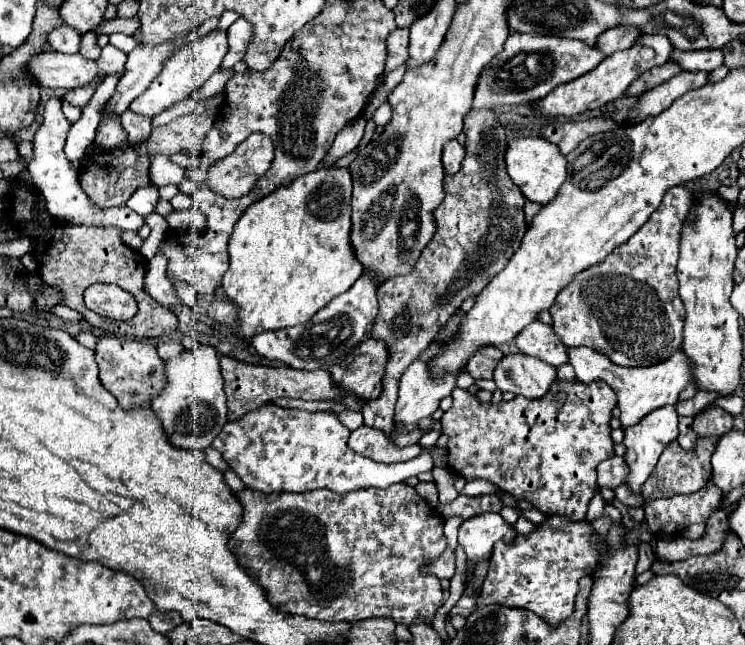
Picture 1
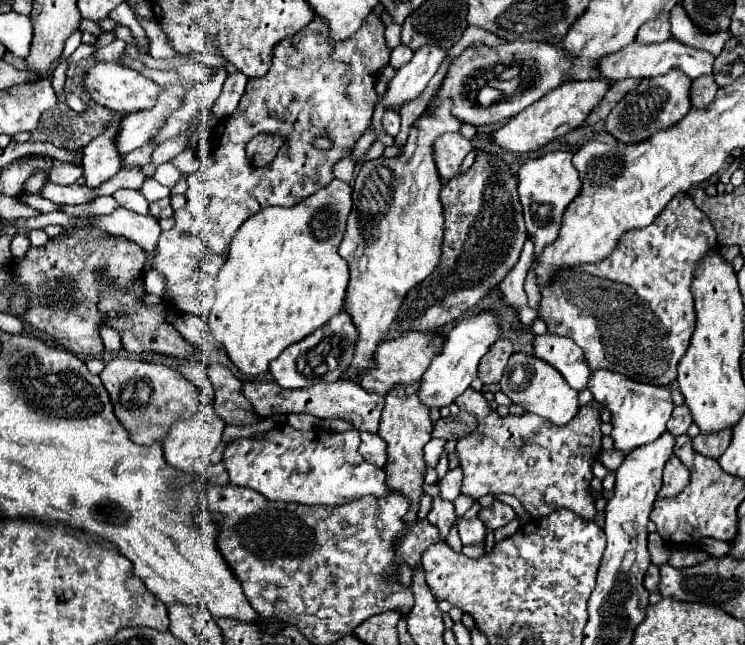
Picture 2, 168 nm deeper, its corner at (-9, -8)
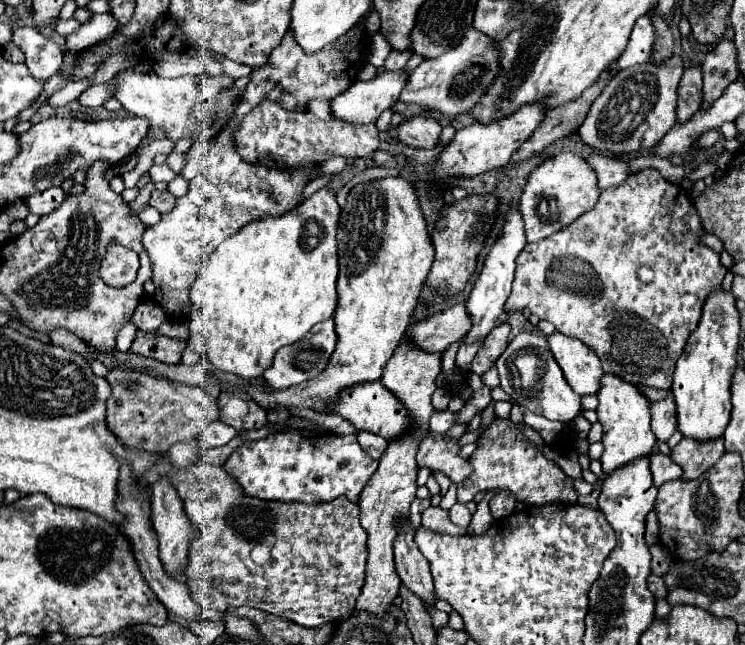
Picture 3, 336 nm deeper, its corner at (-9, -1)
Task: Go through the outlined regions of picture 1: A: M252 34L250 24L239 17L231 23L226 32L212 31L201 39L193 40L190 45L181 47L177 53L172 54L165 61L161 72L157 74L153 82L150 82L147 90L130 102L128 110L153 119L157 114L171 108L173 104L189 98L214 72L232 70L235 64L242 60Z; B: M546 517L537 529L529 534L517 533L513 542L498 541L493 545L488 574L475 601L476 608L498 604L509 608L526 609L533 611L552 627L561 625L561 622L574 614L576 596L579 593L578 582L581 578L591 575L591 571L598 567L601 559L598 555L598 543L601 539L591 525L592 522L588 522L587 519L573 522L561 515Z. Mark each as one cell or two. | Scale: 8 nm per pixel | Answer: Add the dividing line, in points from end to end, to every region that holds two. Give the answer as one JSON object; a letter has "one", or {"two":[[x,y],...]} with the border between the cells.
{"A":{"two":[[227,31],[228,49],[217,66],[218,70]]},"B":"one"}

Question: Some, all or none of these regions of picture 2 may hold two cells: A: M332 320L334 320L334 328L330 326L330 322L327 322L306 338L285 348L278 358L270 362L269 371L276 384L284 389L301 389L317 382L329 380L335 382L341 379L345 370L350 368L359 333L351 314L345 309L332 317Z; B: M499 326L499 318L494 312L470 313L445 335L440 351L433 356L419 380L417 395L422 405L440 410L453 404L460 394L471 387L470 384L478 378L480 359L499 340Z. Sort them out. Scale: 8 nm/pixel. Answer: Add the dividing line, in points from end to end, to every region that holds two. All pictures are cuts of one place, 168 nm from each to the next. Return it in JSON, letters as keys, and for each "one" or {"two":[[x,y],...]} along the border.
{"A":"one","B":"one"}

